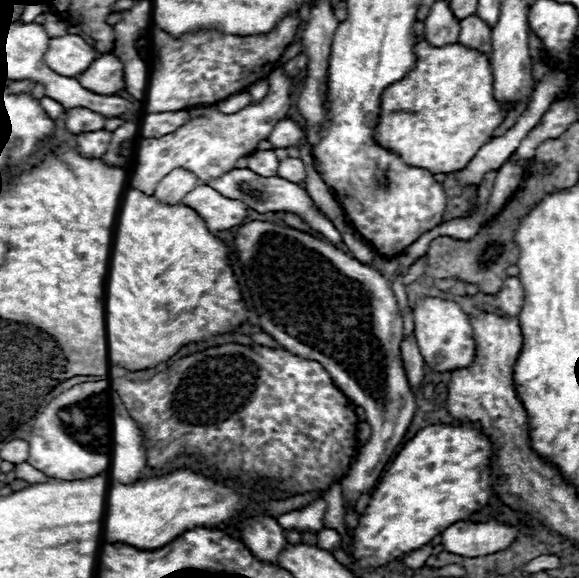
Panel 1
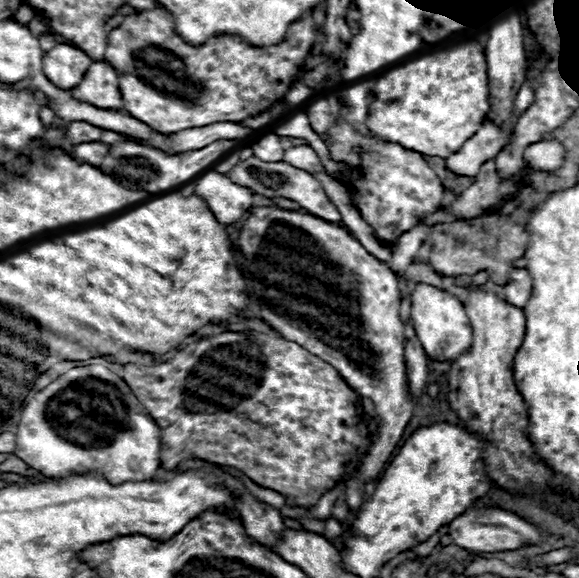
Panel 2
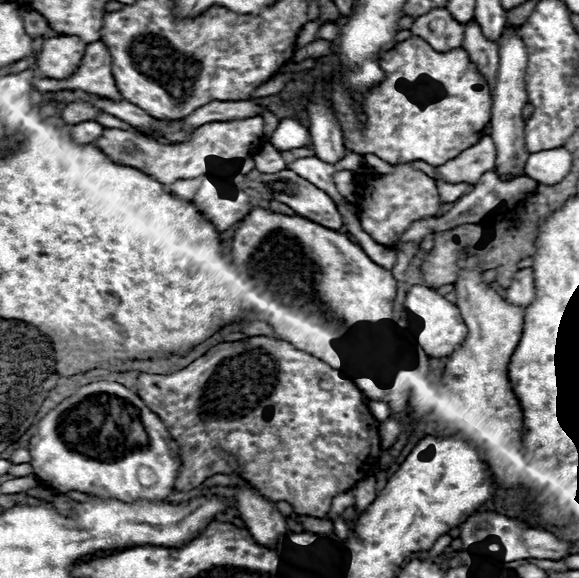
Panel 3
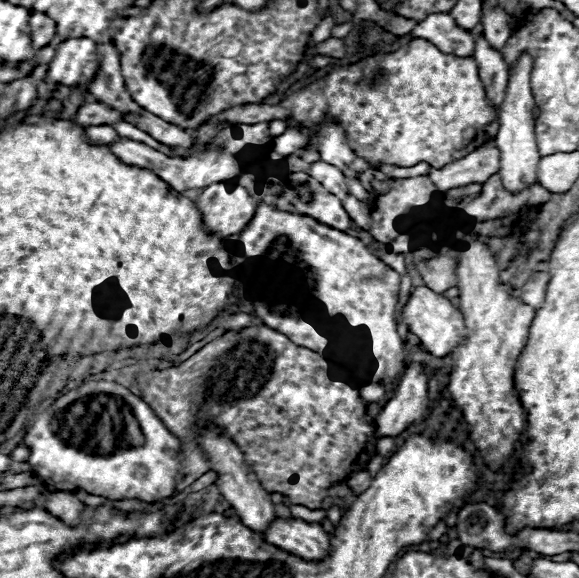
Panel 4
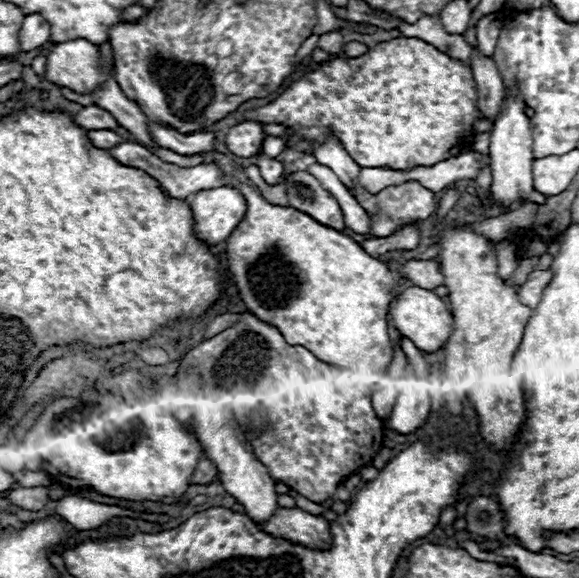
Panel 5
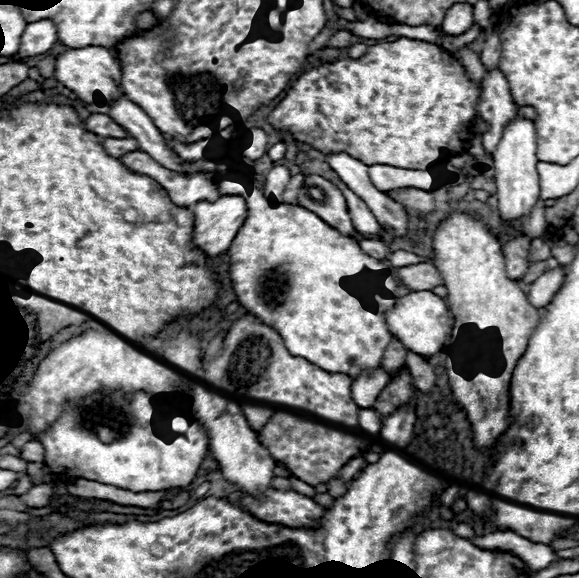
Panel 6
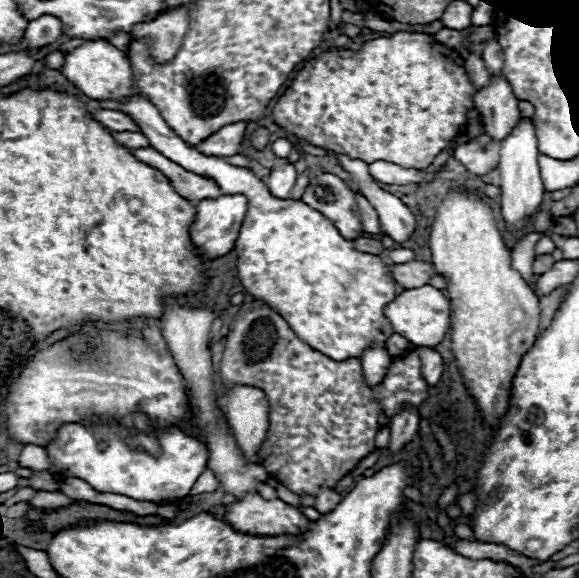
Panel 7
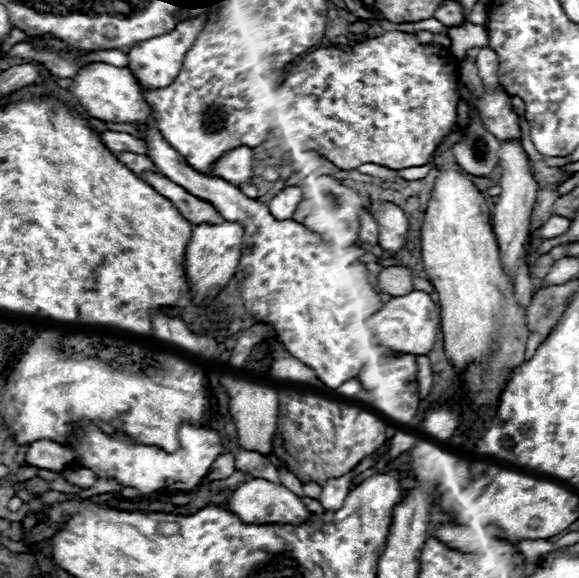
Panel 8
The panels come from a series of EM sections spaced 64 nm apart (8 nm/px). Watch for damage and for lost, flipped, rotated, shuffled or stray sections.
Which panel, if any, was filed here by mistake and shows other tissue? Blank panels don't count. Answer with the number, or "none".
none

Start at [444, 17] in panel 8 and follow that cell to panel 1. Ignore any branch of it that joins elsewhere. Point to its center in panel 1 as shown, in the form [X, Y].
[466, 3]

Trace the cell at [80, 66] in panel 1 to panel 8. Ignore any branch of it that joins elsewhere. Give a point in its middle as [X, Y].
[109, 94]

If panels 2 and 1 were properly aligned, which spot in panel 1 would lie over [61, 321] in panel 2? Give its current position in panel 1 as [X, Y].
[77, 336]

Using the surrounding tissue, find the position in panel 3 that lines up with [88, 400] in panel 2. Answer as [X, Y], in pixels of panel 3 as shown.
[98, 414]

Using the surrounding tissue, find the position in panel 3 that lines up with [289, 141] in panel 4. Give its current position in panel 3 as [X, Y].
[283, 136]

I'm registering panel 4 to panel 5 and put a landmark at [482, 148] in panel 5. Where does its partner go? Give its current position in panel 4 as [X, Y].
[489, 147]

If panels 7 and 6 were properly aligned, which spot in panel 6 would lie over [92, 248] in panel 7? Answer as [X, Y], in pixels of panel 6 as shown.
[87, 257]

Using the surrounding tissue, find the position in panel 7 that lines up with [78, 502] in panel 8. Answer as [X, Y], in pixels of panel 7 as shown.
[71, 505]

